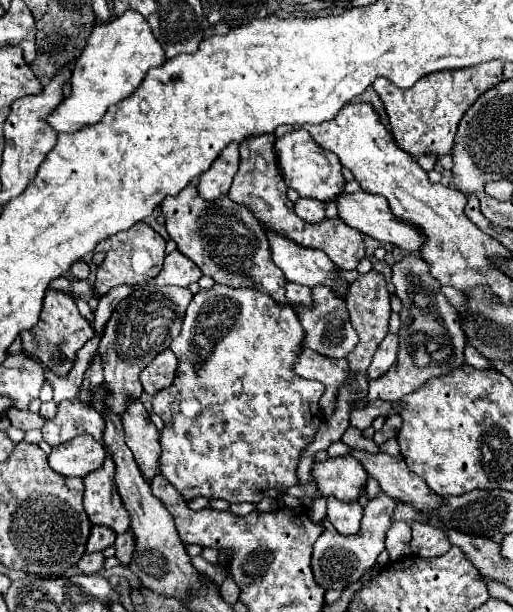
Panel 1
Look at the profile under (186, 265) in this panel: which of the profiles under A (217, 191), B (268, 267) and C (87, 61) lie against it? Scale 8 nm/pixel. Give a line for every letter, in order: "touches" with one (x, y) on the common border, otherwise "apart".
A: apart
B: touches (191, 260)
C: apart

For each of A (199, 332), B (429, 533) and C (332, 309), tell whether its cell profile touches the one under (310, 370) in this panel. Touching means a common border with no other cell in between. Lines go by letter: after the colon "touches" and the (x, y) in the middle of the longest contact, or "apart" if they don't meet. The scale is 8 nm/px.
A: touches (309, 379)
B: apart
C: touches (322, 354)

